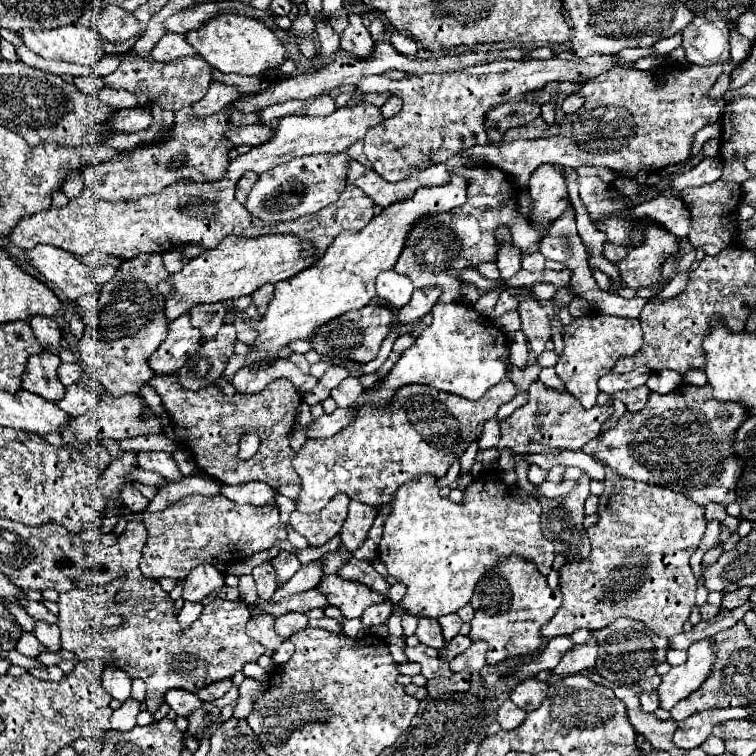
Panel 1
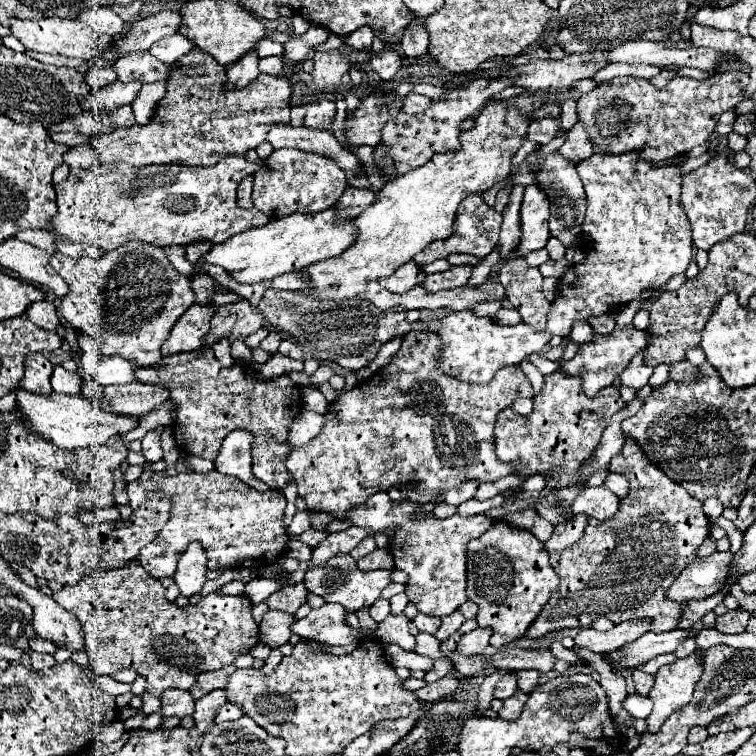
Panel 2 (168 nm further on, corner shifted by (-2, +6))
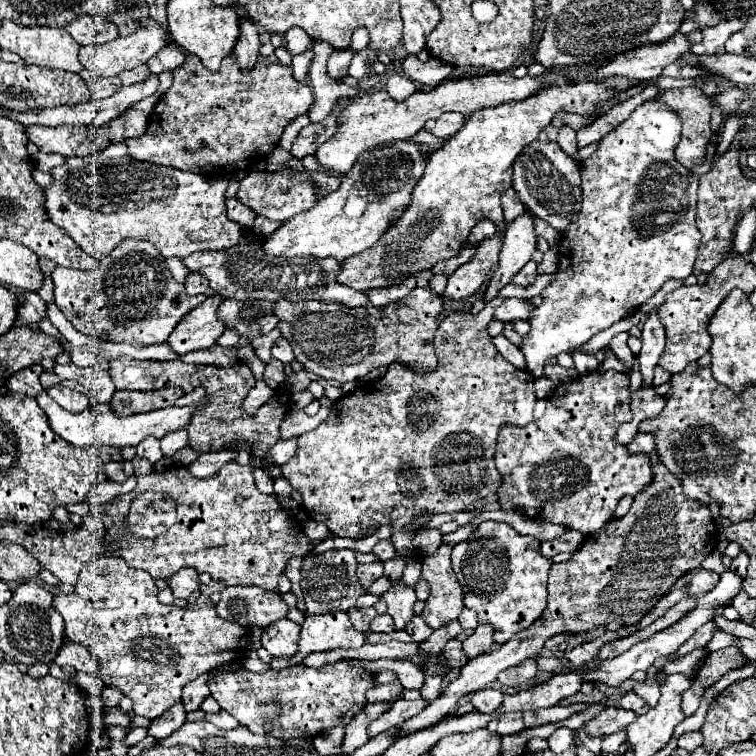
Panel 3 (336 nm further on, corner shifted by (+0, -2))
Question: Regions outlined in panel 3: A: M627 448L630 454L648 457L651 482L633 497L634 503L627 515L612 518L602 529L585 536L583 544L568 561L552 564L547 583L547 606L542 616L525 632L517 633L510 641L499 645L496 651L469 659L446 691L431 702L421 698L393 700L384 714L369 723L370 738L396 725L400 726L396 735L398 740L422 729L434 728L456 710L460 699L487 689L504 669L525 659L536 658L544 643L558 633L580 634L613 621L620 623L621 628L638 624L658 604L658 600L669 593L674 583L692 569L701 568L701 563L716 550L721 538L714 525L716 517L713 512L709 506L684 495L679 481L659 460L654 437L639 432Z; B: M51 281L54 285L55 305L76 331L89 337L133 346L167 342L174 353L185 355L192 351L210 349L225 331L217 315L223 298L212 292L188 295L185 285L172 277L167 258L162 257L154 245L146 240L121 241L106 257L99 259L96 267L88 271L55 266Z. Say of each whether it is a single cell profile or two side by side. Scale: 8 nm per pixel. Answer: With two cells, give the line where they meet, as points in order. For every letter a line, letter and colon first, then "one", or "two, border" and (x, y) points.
A: two, border (429, 702), (417, 714), (407, 718), (399, 725)
B: two, border (208, 294), (200, 304), (190, 310), (173, 327), (167, 336), (167, 341)

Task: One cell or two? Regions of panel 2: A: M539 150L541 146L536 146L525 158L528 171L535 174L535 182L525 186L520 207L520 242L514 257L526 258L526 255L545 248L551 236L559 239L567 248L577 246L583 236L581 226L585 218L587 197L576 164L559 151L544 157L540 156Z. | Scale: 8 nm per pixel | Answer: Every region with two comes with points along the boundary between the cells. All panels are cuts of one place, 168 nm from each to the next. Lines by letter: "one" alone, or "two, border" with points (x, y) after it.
A: two, border (535, 181), (546, 195), (549, 203), (548, 229), (550, 236)

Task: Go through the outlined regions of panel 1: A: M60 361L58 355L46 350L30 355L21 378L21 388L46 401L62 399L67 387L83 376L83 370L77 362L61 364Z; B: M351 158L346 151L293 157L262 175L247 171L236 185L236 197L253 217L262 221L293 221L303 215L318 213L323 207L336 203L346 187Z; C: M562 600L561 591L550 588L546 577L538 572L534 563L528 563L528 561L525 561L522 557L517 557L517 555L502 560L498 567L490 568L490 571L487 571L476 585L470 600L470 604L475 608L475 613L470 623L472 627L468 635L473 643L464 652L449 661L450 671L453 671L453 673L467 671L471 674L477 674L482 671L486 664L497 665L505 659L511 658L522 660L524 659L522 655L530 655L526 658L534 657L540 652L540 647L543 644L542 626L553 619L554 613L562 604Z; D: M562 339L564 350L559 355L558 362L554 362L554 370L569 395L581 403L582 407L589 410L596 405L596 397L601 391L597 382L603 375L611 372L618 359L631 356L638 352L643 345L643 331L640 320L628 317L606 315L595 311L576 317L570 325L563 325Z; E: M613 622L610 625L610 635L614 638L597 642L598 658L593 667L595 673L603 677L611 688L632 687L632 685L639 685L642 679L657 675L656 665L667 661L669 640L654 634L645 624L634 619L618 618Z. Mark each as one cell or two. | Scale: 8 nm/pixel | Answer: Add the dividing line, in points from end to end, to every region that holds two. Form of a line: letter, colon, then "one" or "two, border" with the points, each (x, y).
A: two, border (60, 363), (56, 369), (57, 377), (66, 388)
B: two, border (259, 176), (249, 190), (244, 203)
C: two, border (473, 642), (481, 640), (486, 644), (487, 650), (484, 659), (486, 663)
D: one
E: one

